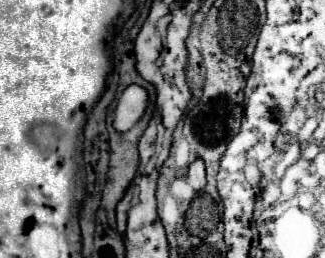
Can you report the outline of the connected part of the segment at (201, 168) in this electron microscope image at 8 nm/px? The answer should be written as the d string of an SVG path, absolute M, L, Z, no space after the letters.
M197 158L195 162L189 164L183 180L185 180L195 192L199 192L199 190L205 188L205 184L207 184L207 174L205 174L205 162L203 162L203 158Z

